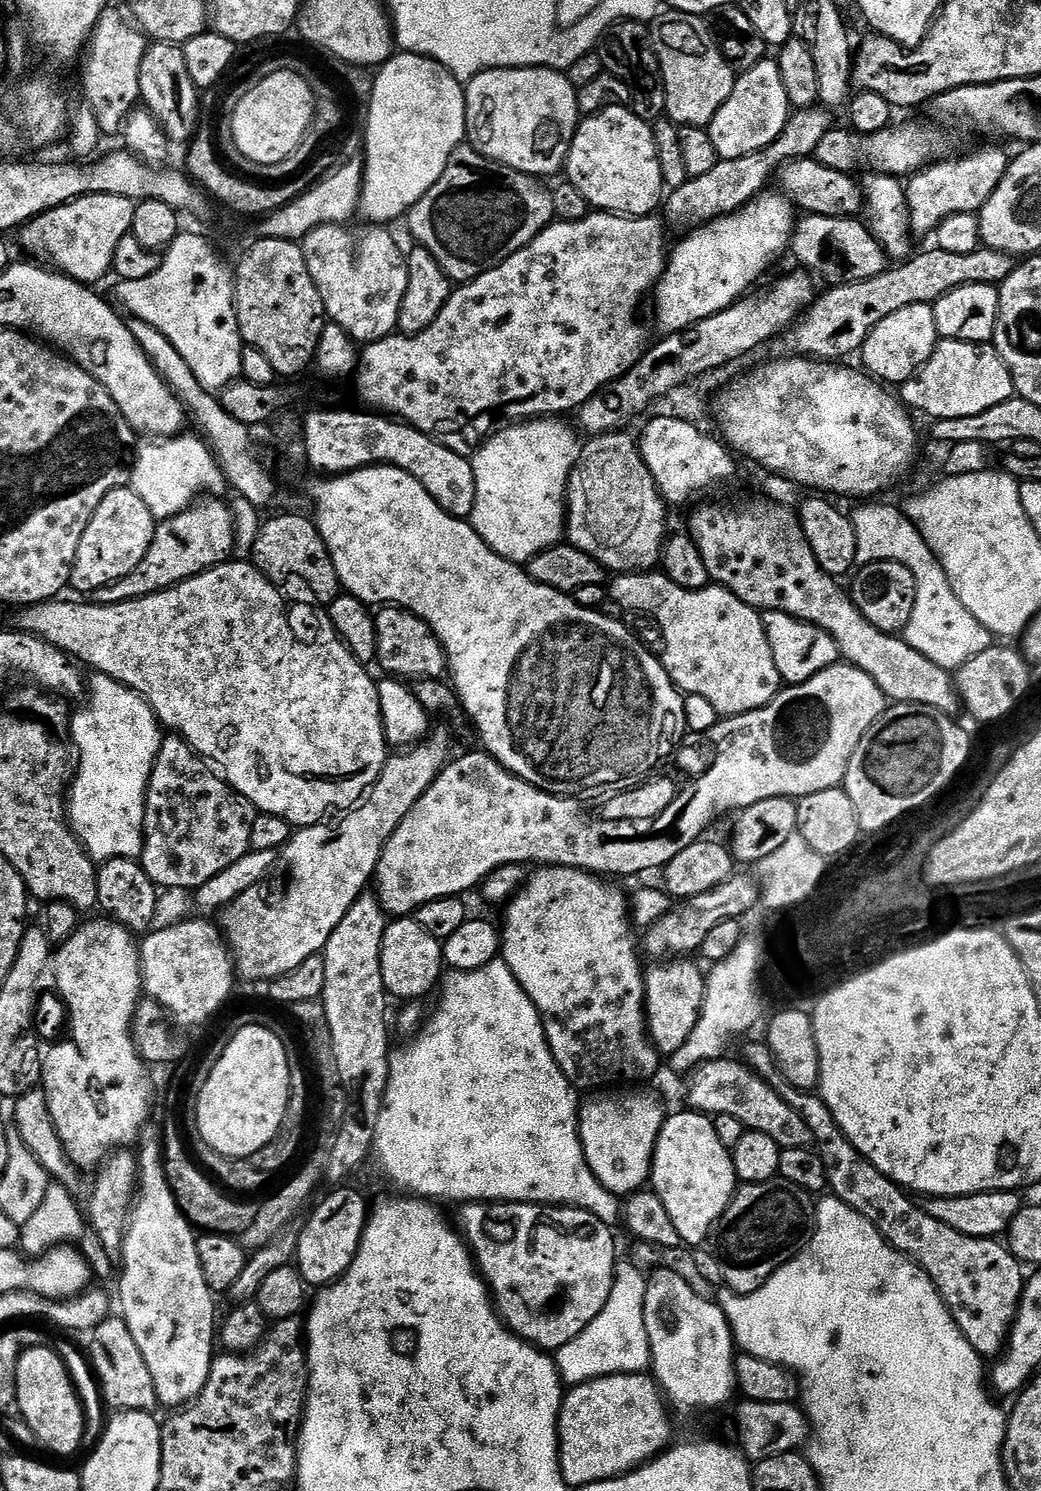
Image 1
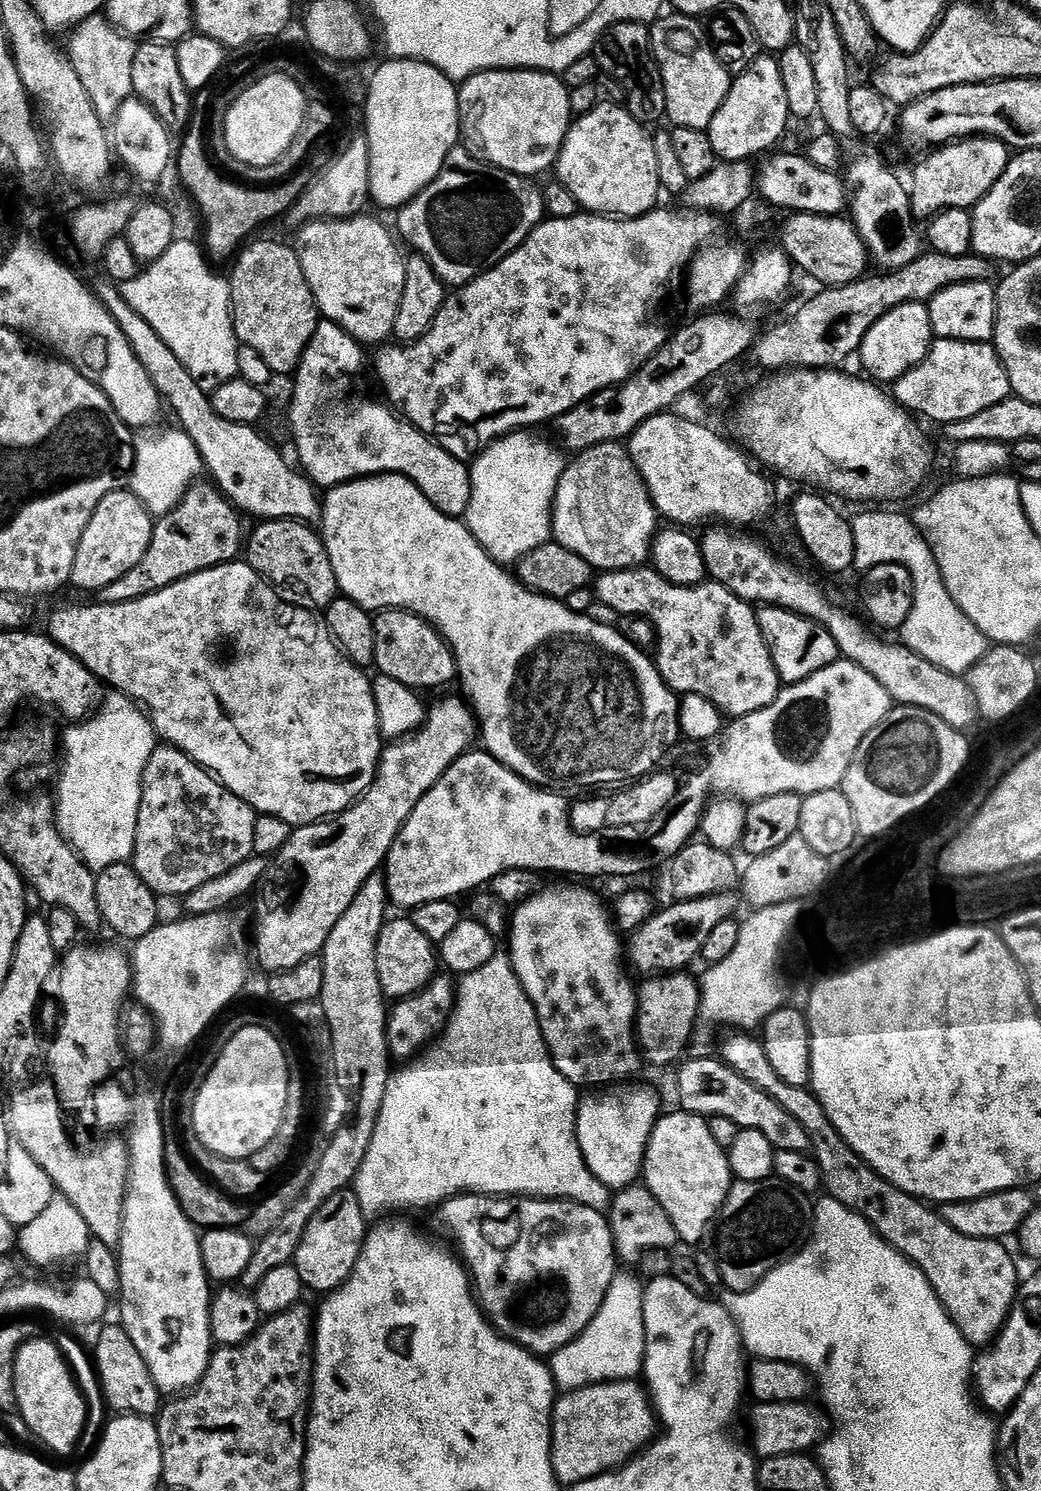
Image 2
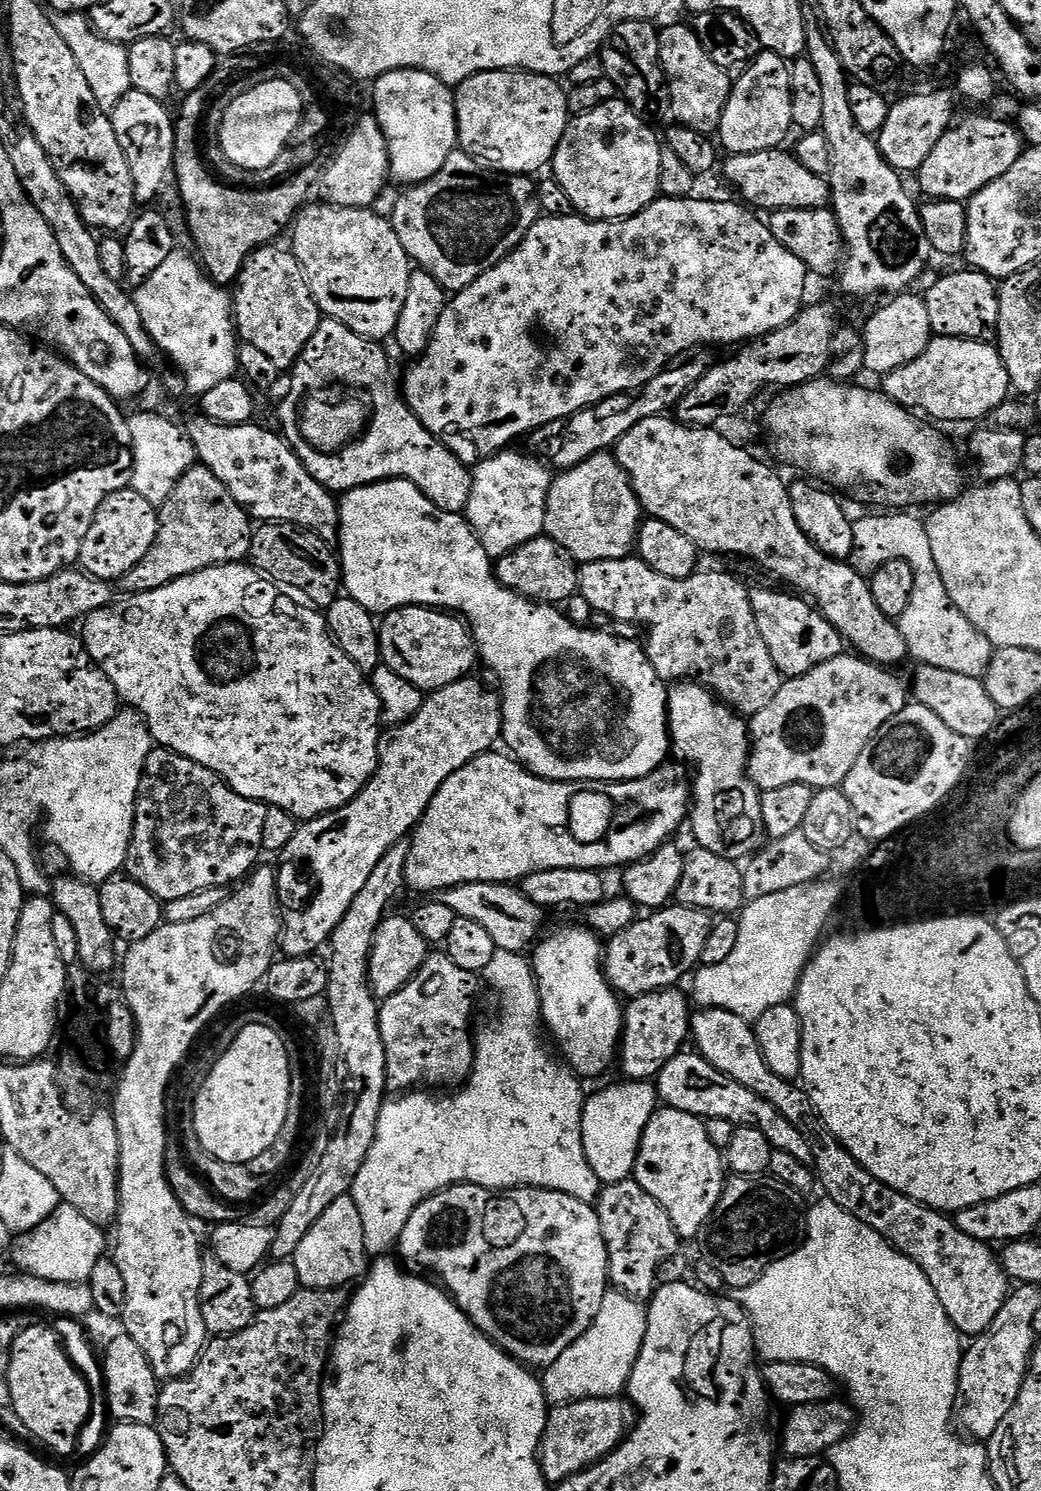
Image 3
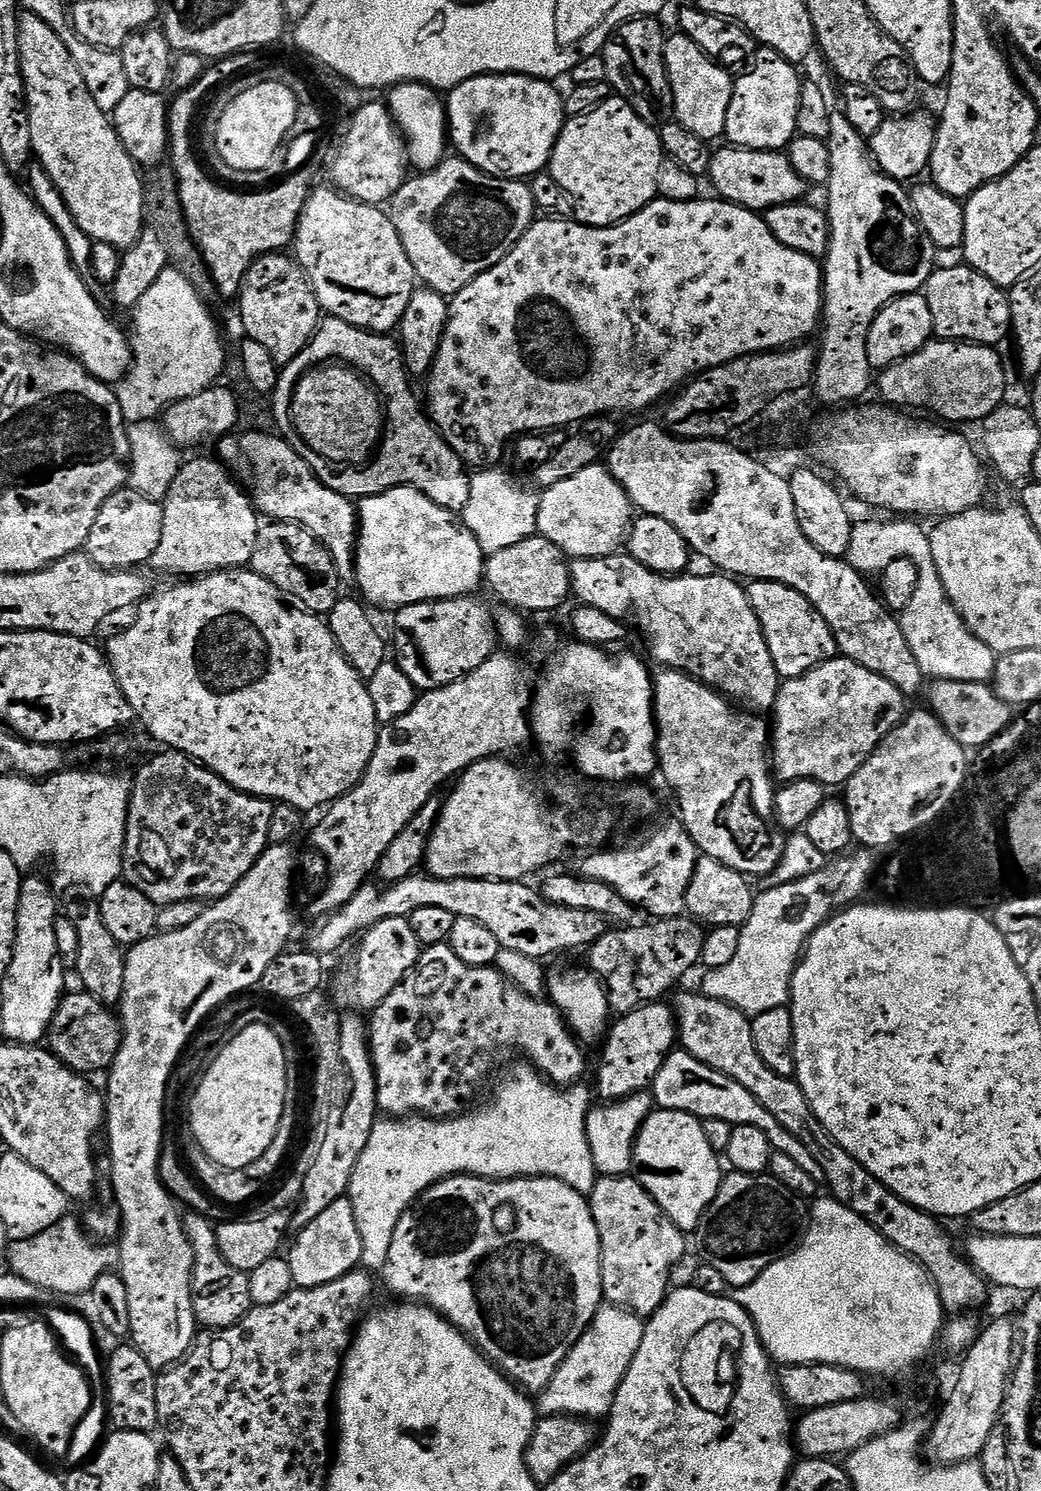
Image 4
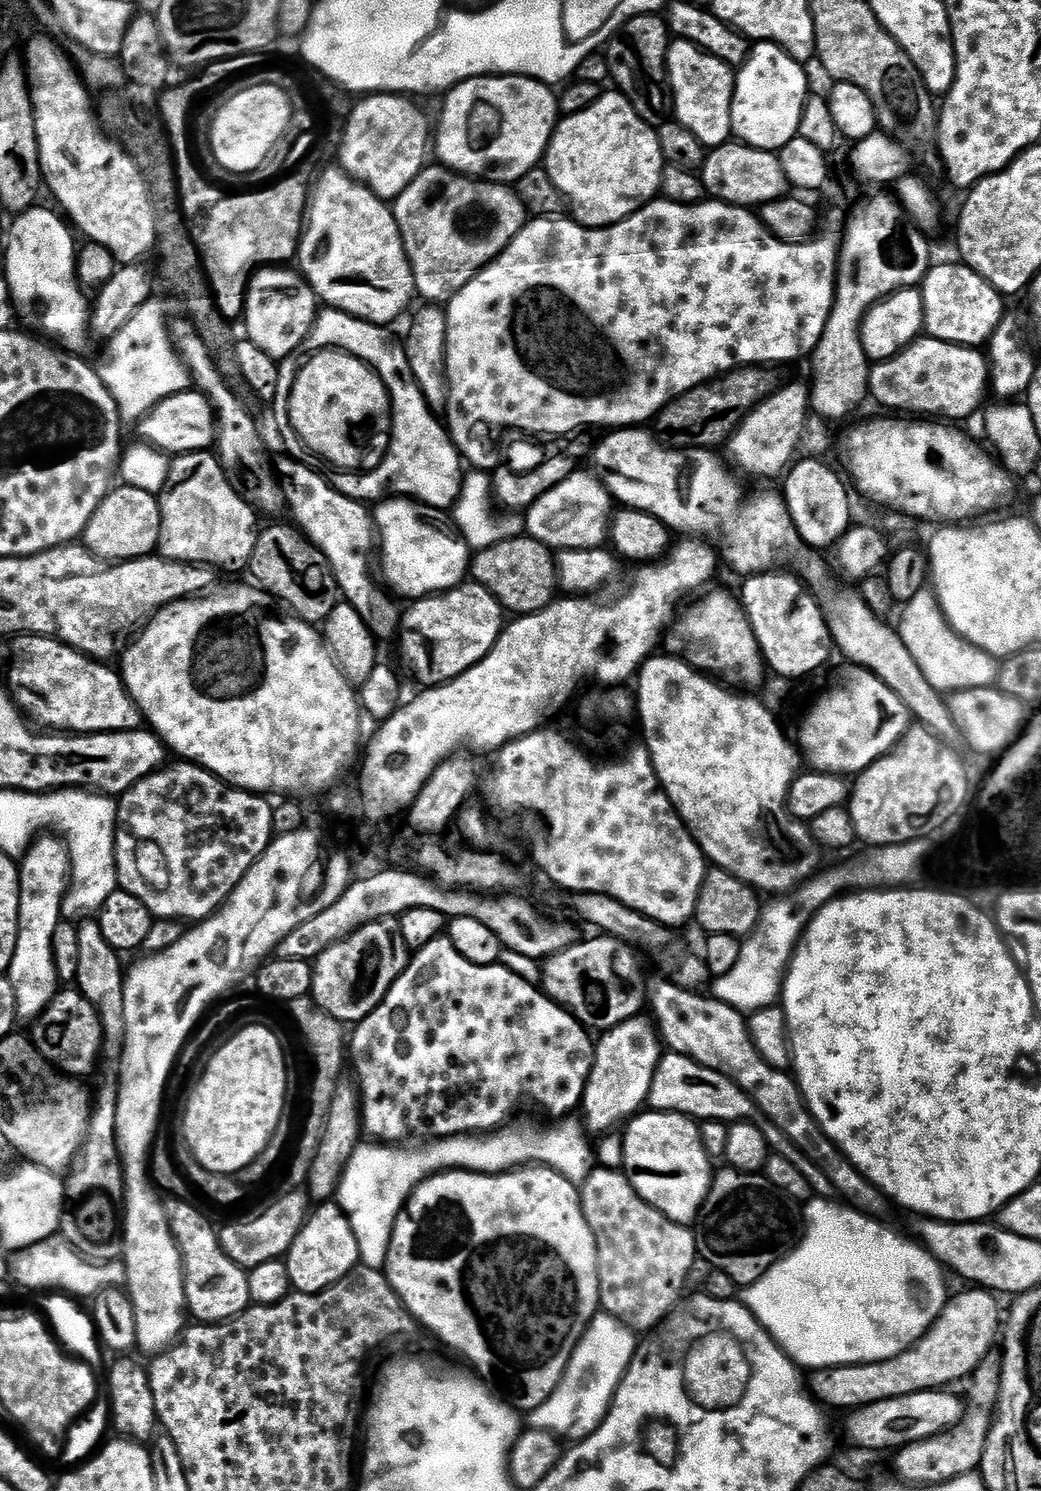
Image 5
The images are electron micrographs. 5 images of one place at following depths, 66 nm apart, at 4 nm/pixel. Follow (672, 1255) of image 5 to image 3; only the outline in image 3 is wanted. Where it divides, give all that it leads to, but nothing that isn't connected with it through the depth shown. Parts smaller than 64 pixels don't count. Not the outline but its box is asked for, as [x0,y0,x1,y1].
[594,1178,682,1294]

